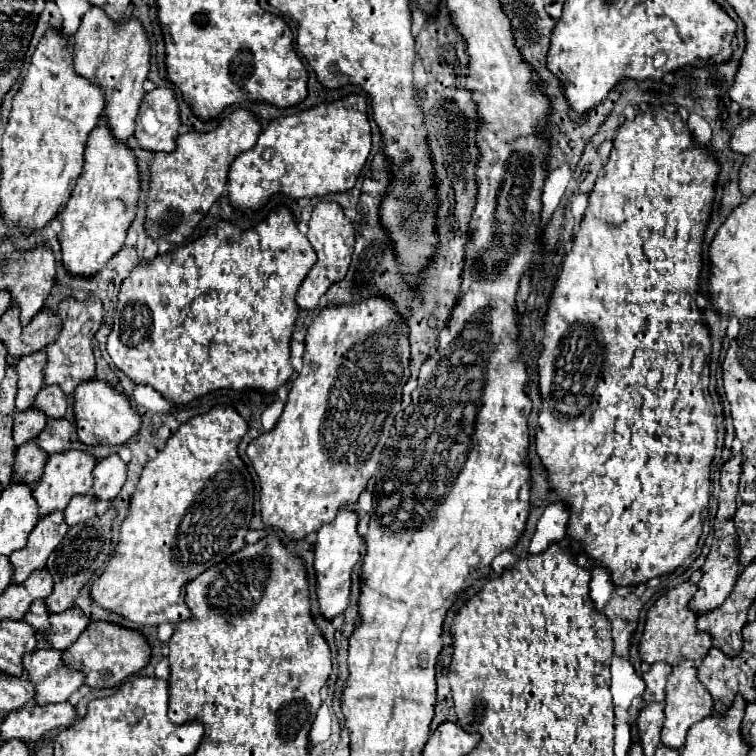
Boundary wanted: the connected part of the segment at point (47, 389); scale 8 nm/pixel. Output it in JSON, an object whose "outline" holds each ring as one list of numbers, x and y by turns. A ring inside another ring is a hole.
{"outline":[[43,386,33,402,35,410,41,410,47,418,63,418,67,410,67,398,57,386]]}

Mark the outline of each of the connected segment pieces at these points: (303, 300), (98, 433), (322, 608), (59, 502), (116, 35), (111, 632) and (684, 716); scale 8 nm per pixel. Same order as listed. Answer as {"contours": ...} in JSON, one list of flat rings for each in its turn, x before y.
{"contours":[[[319,202,313,208,311,220,309,220,309,232,307,232,307,240,311,242,315,254,317,254,317,262,315,266,309,270,309,274,305,276,305,280,299,286,297,292,297,306,301,310,315,310,319,304,319,298,327,292,327,288,335,282,339,282,341,278,345,278,349,262,351,262,351,254,353,254,353,246,355,246,355,230,351,220,345,218,343,210,339,204,335,202]],[[89,380,75,388,75,424,77,424,77,440,85,446,117,446,125,444,131,436,137,434,141,426,141,416,137,414,137,408,133,408,121,392,111,388,107,382,101,380]],[[349,508,341,510,335,522,321,526,321,530,317,532,317,538,313,544,313,568,317,574,315,592,317,592,317,602,319,602,319,614,327,620,337,618,349,606,351,570,361,560,361,554,359,554,361,544,363,544,363,538,357,534,357,514]],[[69,450,69,452,53,454,53,458,49,458,45,464,41,480,33,486,33,498,39,504,39,518,55,510,65,510,69,500,77,494,89,494,93,486,93,468,95,468,95,458,87,452]],[[91,6,73,38,73,66,77,76,105,92,103,116,109,122,109,132,115,142,127,144,135,130,139,104,145,96,143,82,149,74,149,40,141,22,131,18,129,22,115,24,103,10]],[[91,622,87,630,63,652,63,662,71,670,79,670,85,676,85,684,91,688,113,688,121,684,127,676,139,672,151,656,151,646,147,640,127,628,119,628,109,622]],[[679,662,677,666,671,668,671,674,667,678,667,688,665,688,665,724,661,730,661,744,673,750,681,750,685,744,687,730,713,714,713,698,705,690,705,686,697,680,697,666,695,662]]]}

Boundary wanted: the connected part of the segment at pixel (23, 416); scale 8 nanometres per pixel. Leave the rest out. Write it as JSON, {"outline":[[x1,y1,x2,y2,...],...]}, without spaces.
{"outline":[[33,408,25,412,15,412,13,416,13,442,19,448,21,444,35,440,37,434,45,428,45,420,41,414,33,414]]}

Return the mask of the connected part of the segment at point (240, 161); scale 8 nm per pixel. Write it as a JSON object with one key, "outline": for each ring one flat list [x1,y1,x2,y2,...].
{"outline":[[351,94,331,104,319,104,293,116,281,116,269,122,251,150,231,162,227,198,239,212,257,212,273,194,301,200,347,192,355,186,369,150,371,128,365,96,361,94]]}

